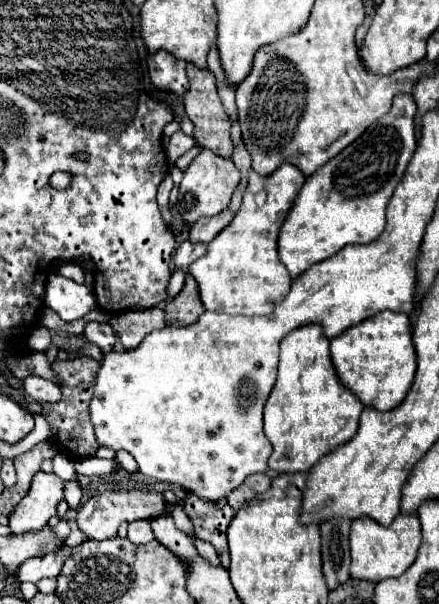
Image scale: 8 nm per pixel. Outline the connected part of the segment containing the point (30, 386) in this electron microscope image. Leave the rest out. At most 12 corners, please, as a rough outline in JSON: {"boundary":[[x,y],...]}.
{"boundary":[[39,376],[23,388],[35,402],[57,402],[61,388]]}

